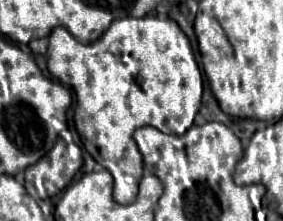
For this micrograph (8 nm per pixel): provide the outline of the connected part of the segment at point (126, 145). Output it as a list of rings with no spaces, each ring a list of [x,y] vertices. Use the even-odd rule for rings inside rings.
[[[127,16],[113,20],[109,30],[93,44],[77,42],[59,26],[49,36],[47,68],[61,84],[67,84],[73,90],[74,123],[81,143],[103,168],[111,172],[115,180],[113,198],[119,204],[135,200],[137,184],[143,176],[141,152],[133,140],[133,132],[141,126],[151,125],[166,134],[183,135],[202,105],[202,71],[187,36],[177,22],[169,18]],[[165,78],[175,78],[175,84],[165,84]]]

